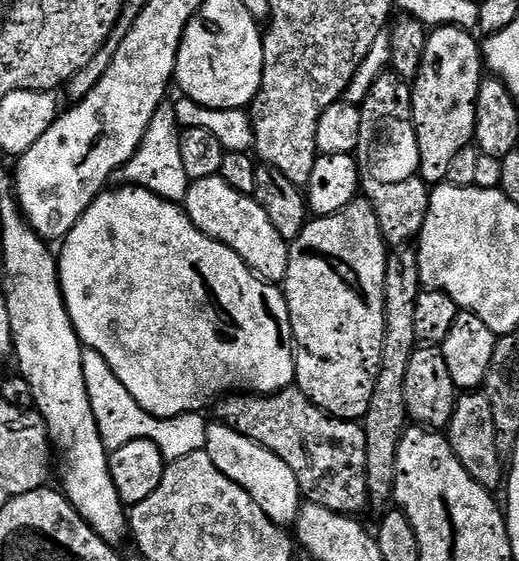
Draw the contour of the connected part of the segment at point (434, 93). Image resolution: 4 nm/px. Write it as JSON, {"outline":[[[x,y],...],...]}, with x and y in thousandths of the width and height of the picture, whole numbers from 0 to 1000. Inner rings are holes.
{"outline":[[[854,45],[825,61],[813,119],[794,152],[798,226],[805,241],[809,316],[829,333],[861,324],[867,291],[917,242],[917,185],[929,143],[929,80],[882,46]]]}

